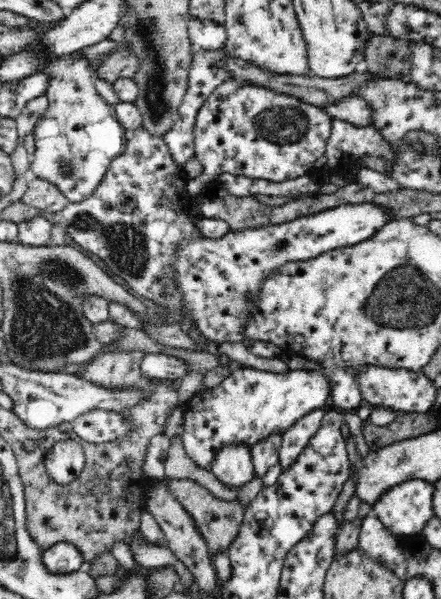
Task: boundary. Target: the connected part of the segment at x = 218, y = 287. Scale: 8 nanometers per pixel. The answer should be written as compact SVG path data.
M368 202L358 204L345 204L327 211L306 217L294 219L282 225L268 225L264 229L246 229L239 232L230 230L222 239L196 239L193 235L190 243L184 243L178 250L178 263L175 266L175 281L181 289L183 297L183 311L190 309L194 326L202 331L208 339L215 343L228 343L242 341L242 330L249 323L250 304L244 302L247 292L254 293L258 285L262 285L264 277L290 261L303 261L319 257L324 253L357 245L371 239L371 237L386 223L398 221L400 217L390 214L378 204Z

